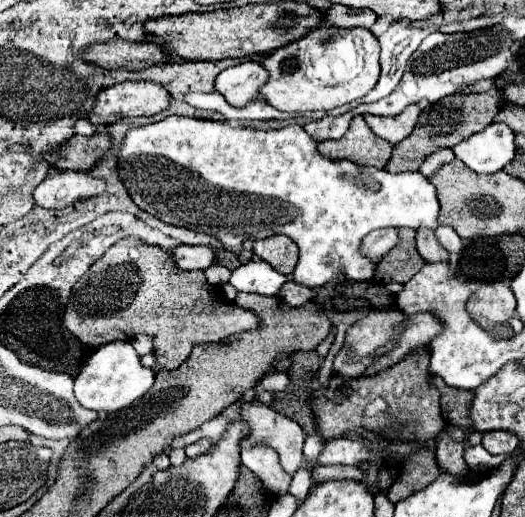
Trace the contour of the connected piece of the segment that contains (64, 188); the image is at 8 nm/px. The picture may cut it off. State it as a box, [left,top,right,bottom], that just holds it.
[33,170,107,210]

